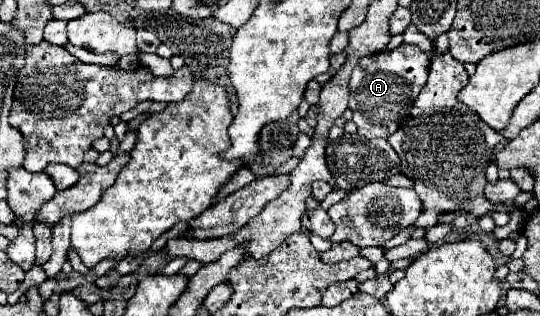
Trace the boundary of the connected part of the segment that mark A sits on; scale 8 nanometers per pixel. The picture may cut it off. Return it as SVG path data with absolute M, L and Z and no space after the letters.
M400 44L398 48L394 48L390 52L380 52L380 54L362 58L360 66L354 68L352 80L350 80L350 110L354 112L352 120L358 126L358 134L368 140L370 138L388 138L390 134L394 134L400 128L402 120L408 116L422 86L426 84L426 76L428 76L428 56L424 50L420 50L414 44Z

